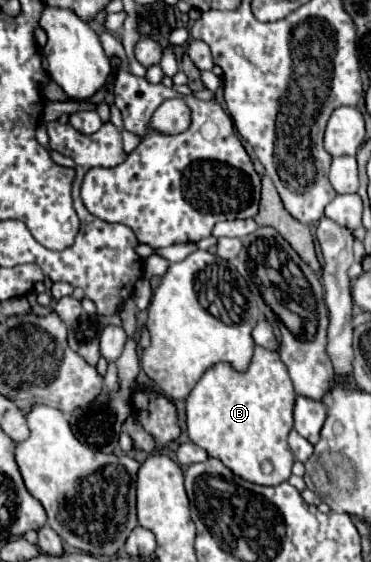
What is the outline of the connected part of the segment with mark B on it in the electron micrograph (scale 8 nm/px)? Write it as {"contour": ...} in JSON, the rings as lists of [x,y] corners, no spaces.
{"contour":[[[255,347],[253,361],[245,373],[235,371],[227,363],[217,363],[211,367],[201,381],[195,385],[187,397],[187,433],[189,439],[203,447],[209,457],[219,459],[227,465],[237,477],[257,483],[257,485],[279,485],[291,477],[293,453],[287,445],[287,435],[293,429],[293,407],[295,407],[295,389],[289,381],[285,363],[279,359],[279,353]]]}

